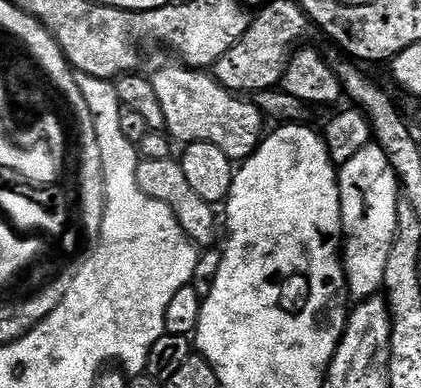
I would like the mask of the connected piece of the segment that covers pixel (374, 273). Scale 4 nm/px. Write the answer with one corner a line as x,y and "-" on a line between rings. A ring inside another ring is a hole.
376,143
363,147
339,166
337,174
341,196
341,231
343,234
343,264
345,287
350,298
360,303
382,292
387,275
387,259
391,243
395,243
399,182
387,155

